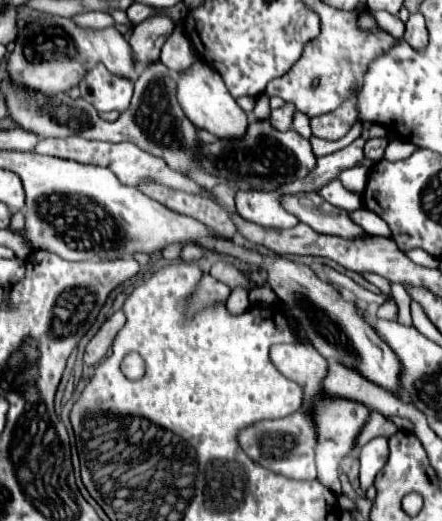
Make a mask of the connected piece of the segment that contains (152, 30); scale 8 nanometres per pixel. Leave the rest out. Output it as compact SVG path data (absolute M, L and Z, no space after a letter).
M151 17L133 29L129 43L133 47L135 63L139 69L159 59L161 47L165 39L173 33L173 29L175 29L175 21L169 17Z

